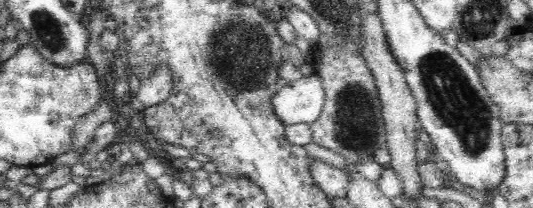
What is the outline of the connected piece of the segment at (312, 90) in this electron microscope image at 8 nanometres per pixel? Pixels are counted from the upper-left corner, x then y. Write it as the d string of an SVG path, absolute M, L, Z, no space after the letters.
M311 74L296 81L287 82L270 98L273 112L284 127L313 124L321 114L324 90L318 77Z

